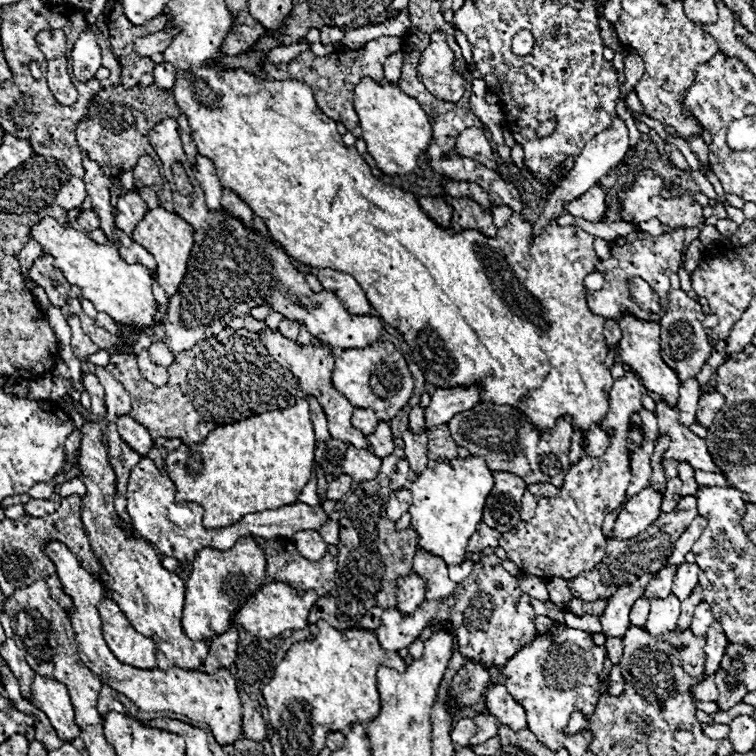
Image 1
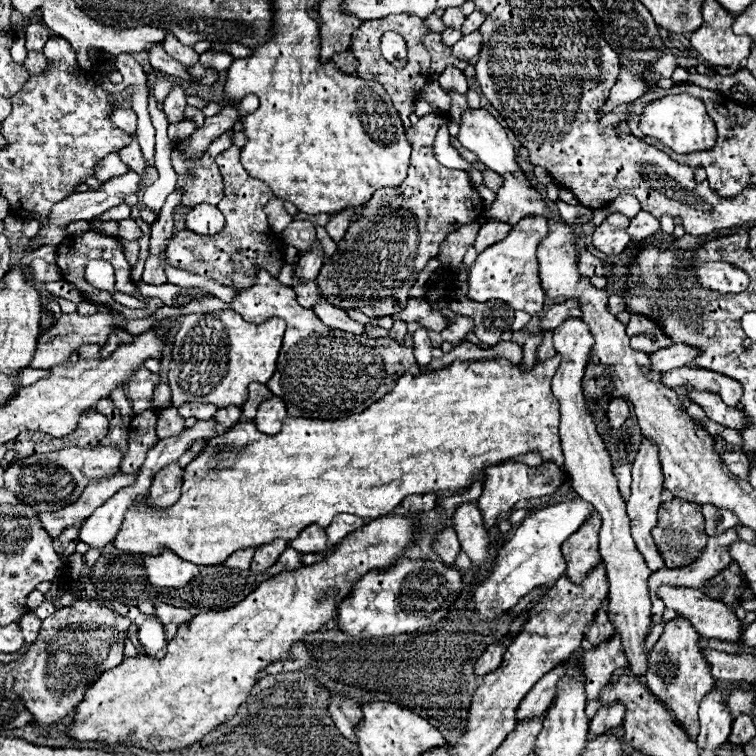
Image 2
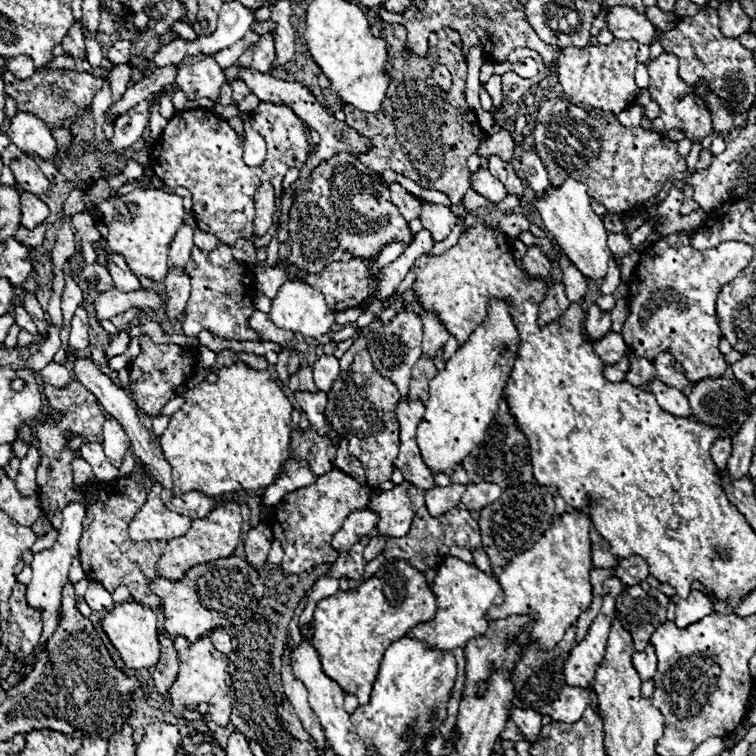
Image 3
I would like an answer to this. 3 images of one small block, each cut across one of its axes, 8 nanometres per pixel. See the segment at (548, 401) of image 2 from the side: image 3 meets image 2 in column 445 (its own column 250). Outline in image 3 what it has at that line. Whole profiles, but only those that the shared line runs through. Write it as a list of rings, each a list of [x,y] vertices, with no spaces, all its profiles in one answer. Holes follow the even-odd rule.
[[[236,362],[228,368],[220,368],[216,384],[198,384],[186,392],[186,402],[170,418],[168,428],[160,436],[164,458],[172,466],[174,494],[186,494],[198,490],[206,496],[218,496],[236,490],[260,490],[274,484],[276,476],[284,470],[284,462],[290,458],[290,414],[294,406],[282,388],[272,380],[270,372],[256,372],[244,362]]]

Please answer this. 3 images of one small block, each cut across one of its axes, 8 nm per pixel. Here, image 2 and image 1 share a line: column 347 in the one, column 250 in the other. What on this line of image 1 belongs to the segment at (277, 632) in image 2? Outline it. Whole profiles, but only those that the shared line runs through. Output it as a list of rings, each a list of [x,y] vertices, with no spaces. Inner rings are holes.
[[[252,536],[240,538],[236,546],[226,552],[202,548],[190,566],[192,572],[186,580],[182,628],[192,640],[206,640],[228,632],[232,628],[232,616],[236,610],[240,610],[240,606],[266,584],[266,556]]]

